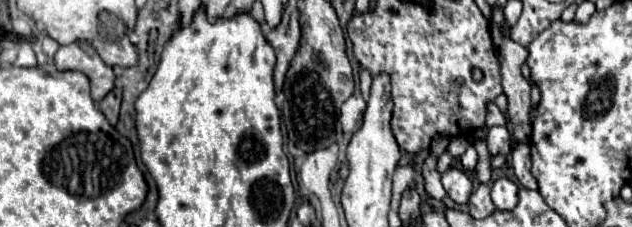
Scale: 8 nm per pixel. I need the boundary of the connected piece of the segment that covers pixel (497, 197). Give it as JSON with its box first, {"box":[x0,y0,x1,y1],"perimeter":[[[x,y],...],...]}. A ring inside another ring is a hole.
{"box":[491,179,517,211],"perimeter":[[[497,179],[491,189],[491,201],[497,211],[511,211],[517,205],[517,185],[509,179]]]}

